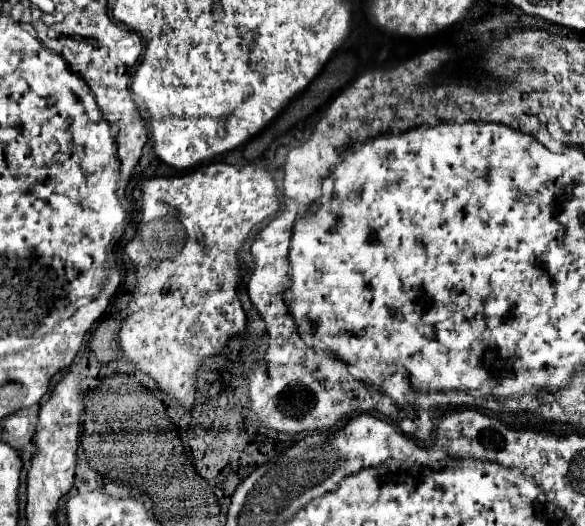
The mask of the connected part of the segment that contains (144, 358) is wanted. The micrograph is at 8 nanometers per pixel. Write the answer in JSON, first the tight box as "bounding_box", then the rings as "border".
{"bounding_box":[118,163,278,409],"border":[[[212,163],[182,177],[150,179],[144,183],[142,195],[142,221],[134,239],[124,247],[138,269],[138,283],[128,305],[128,317],[118,333],[118,343],[128,361],[138,363],[166,393],[190,409],[196,401],[194,381],[202,359],[222,351],[230,335],[244,331],[246,315],[237,297],[240,263],[236,251],[252,227],[278,209],[276,185],[272,175],[258,165],[238,167]]]}

